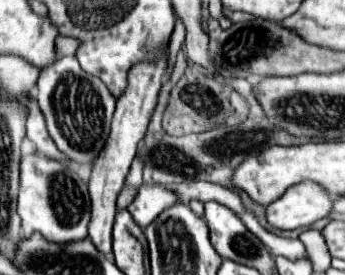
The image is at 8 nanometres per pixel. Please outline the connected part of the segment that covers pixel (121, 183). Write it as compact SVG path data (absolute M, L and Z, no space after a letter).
M161 57L159 61L147 61L141 65L135 65L129 73L129 87L127 91L117 99L117 109L113 115L113 127L111 135L99 153L97 161L91 167L91 179L89 179L89 195L93 203L91 211L91 223L89 223L89 237L101 249L101 253L111 255L111 231L113 231L113 221L115 221L115 201L119 193L125 187L125 177L129 173L131 161L137 151L137 143L145 137L151 115L157 107L157 95L161 89L161 79L167 67L167 57Z

